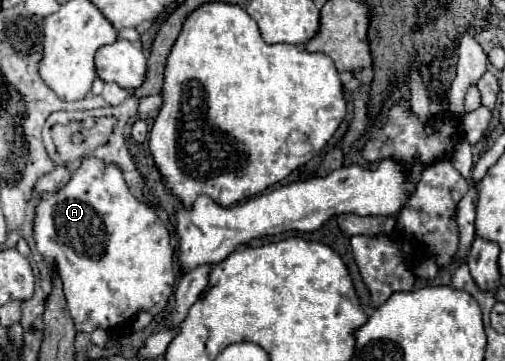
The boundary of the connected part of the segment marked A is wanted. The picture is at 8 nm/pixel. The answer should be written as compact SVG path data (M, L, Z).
M86 158L62 190L46 194L36 208L34 238L38 252L48 264L56 266L62 278L66 308L76 330L94 332L96 328L118 328L140 310L160 316L172 298L176 274L170 232L152 208L130 194L122 172L114 164L106 164L98 158Z

